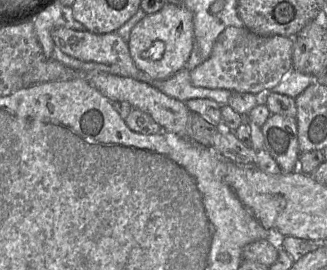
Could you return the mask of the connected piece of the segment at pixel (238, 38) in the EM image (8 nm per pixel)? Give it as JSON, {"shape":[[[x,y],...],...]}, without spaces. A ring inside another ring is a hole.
{"shape":[[[229,26],[217,37],[210,57],[190,71],[194,86],[257,94],[271,90],[292,69],[294,38],[260,36],[245,27]]]}

